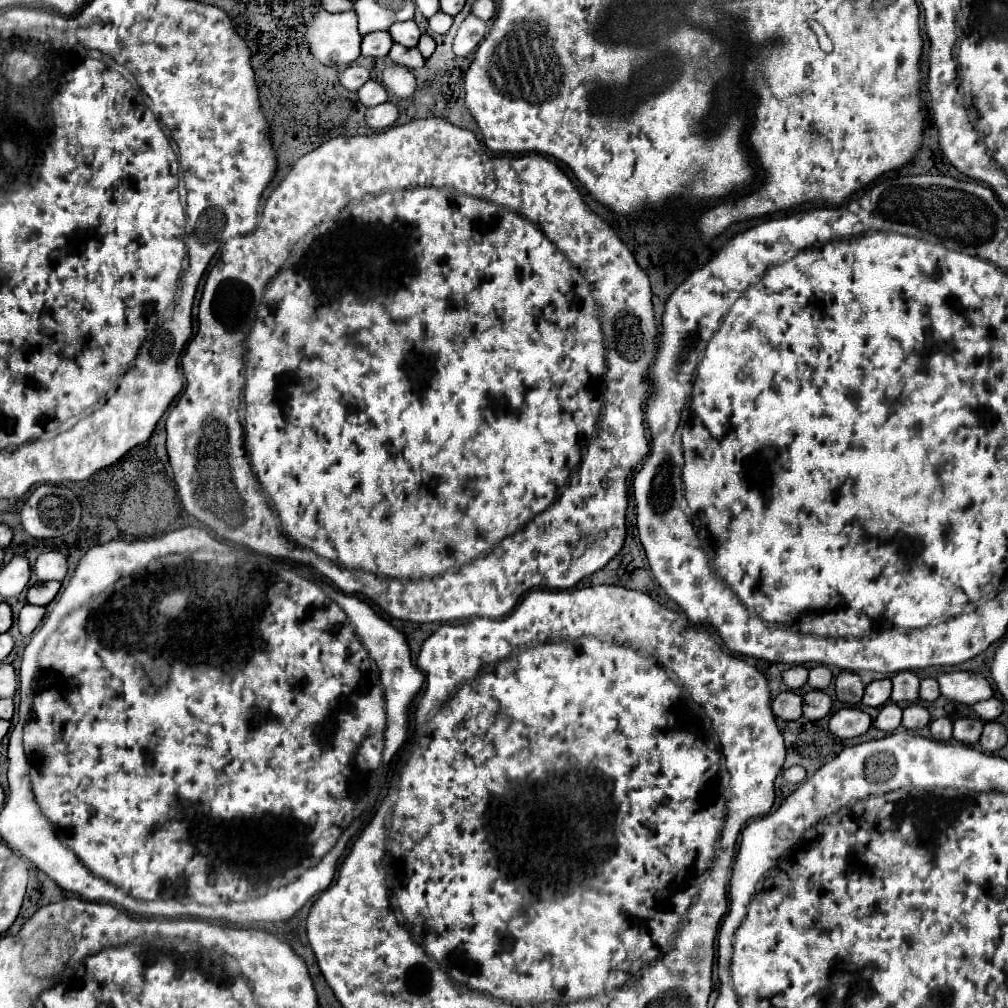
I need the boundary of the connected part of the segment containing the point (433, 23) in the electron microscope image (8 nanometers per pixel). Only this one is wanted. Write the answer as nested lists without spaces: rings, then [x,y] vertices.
[[[438,12],[428,20],[428,26],[430,26],[430,32],[434,32],[434,34],[446,34],[452,26],[452,18],[444,12]]]

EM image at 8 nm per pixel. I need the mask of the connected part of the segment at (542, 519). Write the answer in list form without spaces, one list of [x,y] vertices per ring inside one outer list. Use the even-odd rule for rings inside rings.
[[[424,118],[424,120],[412,120],[404,126],[388,128],[382,134],[330,138],[320,148],[304,154],[288,172],[288,176],[282,180],[282,184],[270,194],[262,212],[262,222],[258,222],[256,232],[240,238],[232,238],[222,246],[220,260],[214,264],[204,284],[200,314],[198,314],[198,332],[194,334],[194,338],[186,348],[186,354],[182,356],[186,388],[180,394],[176,406],[172,408],[166,420],[166,432],[168,432],[166,446],[168,446],[170,466],[174,470],[174,480],[180,492],[182,506],[190,516],[198,520],[200,523],[198,528],[208,530],[214,538],[228,544],[230,546],[228,550],[250,549],[274,558],[288,558],[288,560],[312,564],[316,570],[328,576],[342,592],[362,594],[374,600],[388,616],[398,620],[454,622],[454,620],[470,620],[480,616],[500,618],[500,616],[506,616],[518,604],[524,592],[536,586],[566,590],[578,584],[584,576],[590,576],[596,570],[604,568],[618,554],[626,538],[626,524],[624,524],[628,508],[626,479],[632,466],[636,468],[640,460],[644,460],[648,454],[648,440],[646,440],[646,428],[644,428],[644,402],[648,398],[650,386],[646,382],[646,374],[656,354],[656,344],[654,344],[656,324],[654,324],[652,292],[650,292],[648,276],[636,264],[628,246],[622,244],[622,240],[614,234],[610,224],[604,222],[600,216],[596,216],[584,204],[576,186],[554,162],[550,162],[540,154],[488,156],[486,152],[488,150],[478,142],[474,132],[452,126],[442,118]],[[304,237],[306,241],[304,252],[310,252],[310,256],[306,256],[306,272],[310,276],[312,290],[308,286],[302,288],[302,274],[296,274],[286,268],[280,270],[286,258],[290,256],[292,246],[298,240],[302,238],[304,240]],[[262,298],[270,308],[264,320],[256,318],[254,314],[258,312]],[[604,342],[608,348],[606,390],[604,390]],[[228,410],[230,410],[230,422],[228,426],[224,426],[222,418],[228,414]],[[210,422],[216,422],[222,426],[222,434],[214,434],[214,438],[218,438],[214,444],[200,442],[200,436],[204,436],[204,428]]]

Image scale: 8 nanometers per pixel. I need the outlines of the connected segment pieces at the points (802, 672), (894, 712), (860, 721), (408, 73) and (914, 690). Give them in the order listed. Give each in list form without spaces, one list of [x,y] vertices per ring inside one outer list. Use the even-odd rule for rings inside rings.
[[[792,666],[792,668],[788,668],[788,670],[782,674],[782,678],[784,678],[784,684],[786,684],[790,690],[798,690],[798,688],[802,688],[802,686],[806,684],[808,668],[804,668],[804,666]]]
[[[890,702],[890,704],[884,704],[880,708],[880,714],[876,716],[874,724],[882,732],[892,732],[900,726],[900,720],[902,720],[902,708],[896,706],[894,702]]]
[[[840,708],[830,718],[830,732],[838,738],[856,738],[870,728],[872,720],[866,712],[858,708]]]
[[[394,64],[384,70],[384,86],[394,96],[406,100],[406,98],[412,98],[414,90],[416,90],[416,78],[414,78],[412,70]]]
[[[898,672],[892,678],[892,700],[894,702],[916,702],[918,700],[918,686],[920,680],[914,672]]]

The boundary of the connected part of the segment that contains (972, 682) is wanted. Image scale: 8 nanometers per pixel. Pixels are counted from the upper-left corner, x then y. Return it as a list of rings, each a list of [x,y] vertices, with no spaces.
[[[976,672],[942,674],[938,676],[938,684],[940,684],[940,694],[944,698],[960,704],[968,704],[968,706],[994,696],[994,690],[988,684],[988,680]]]

